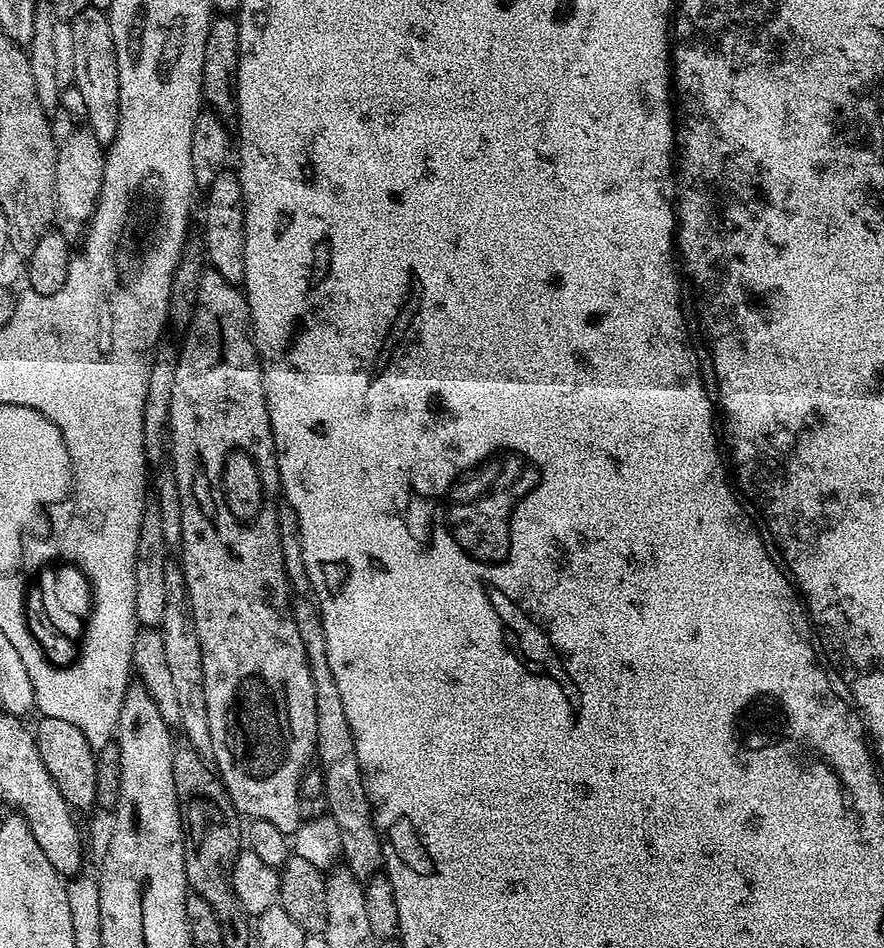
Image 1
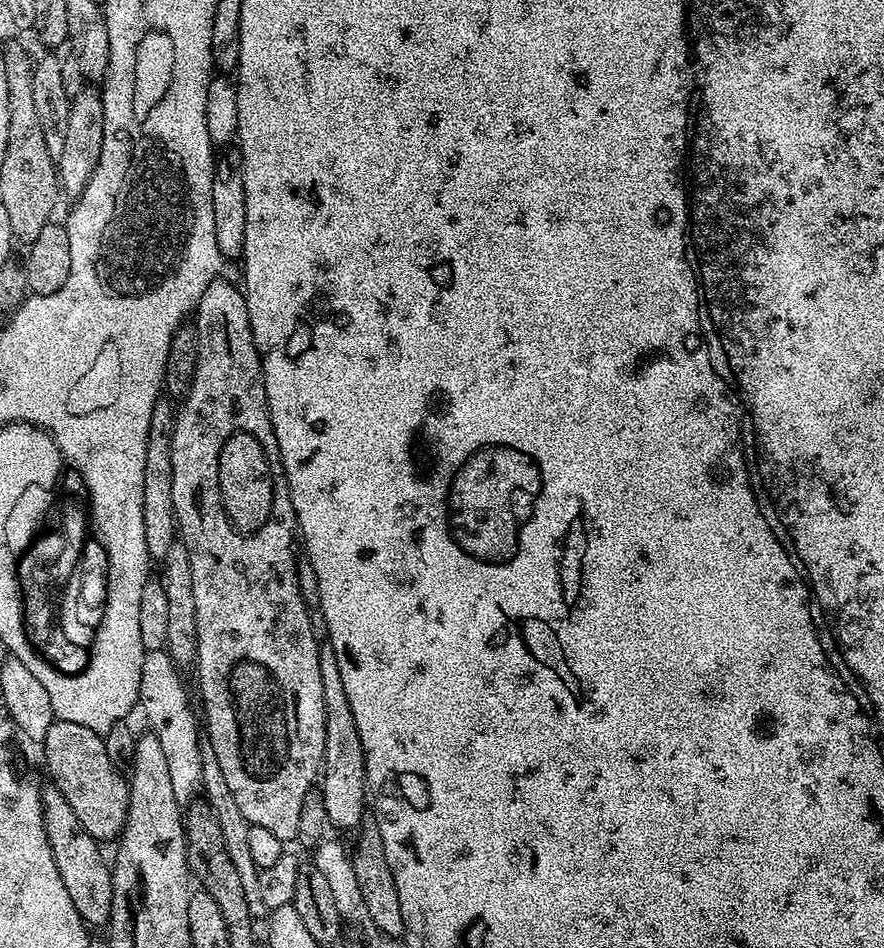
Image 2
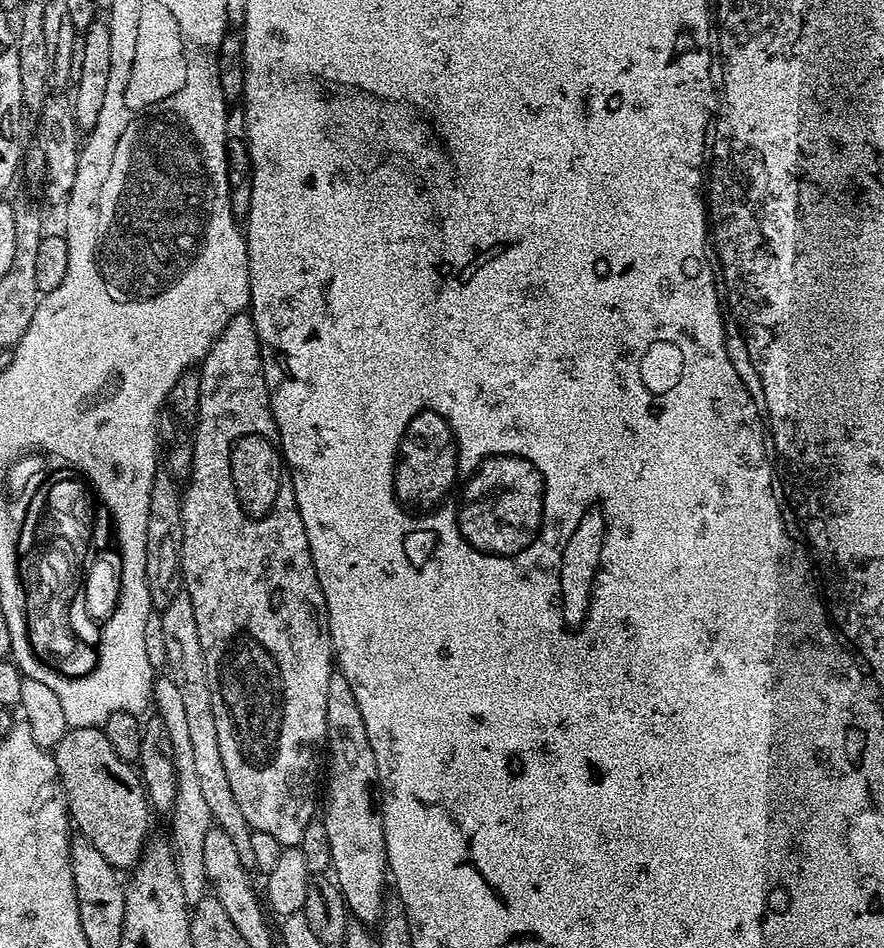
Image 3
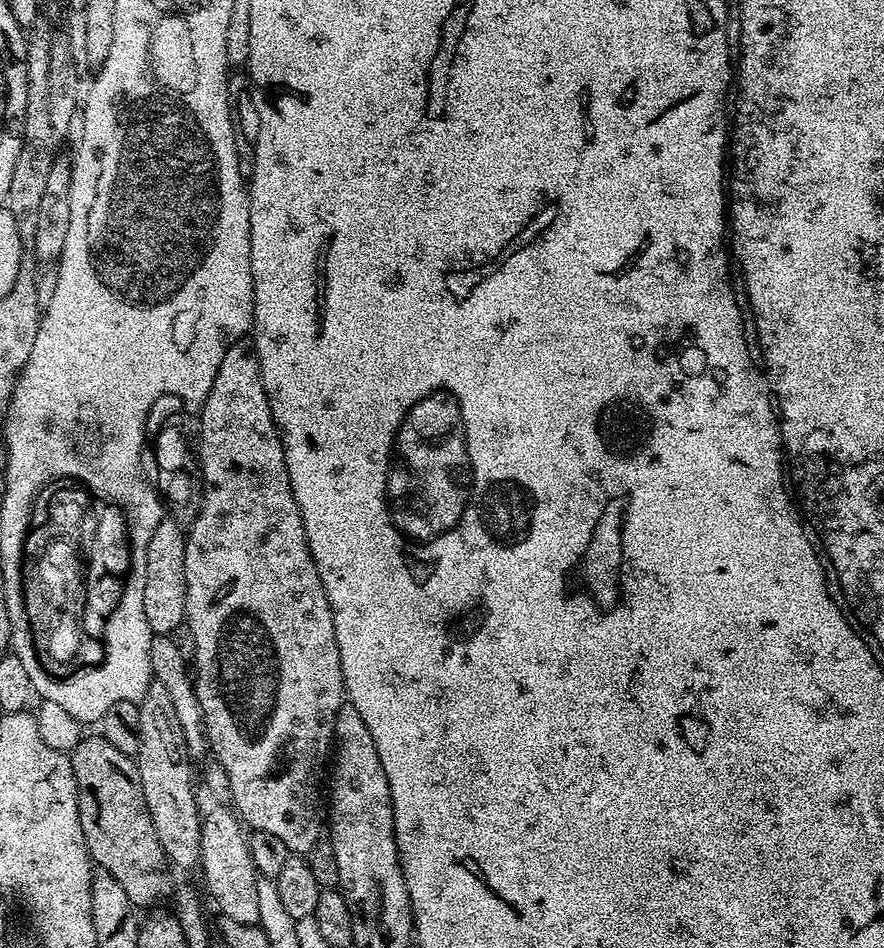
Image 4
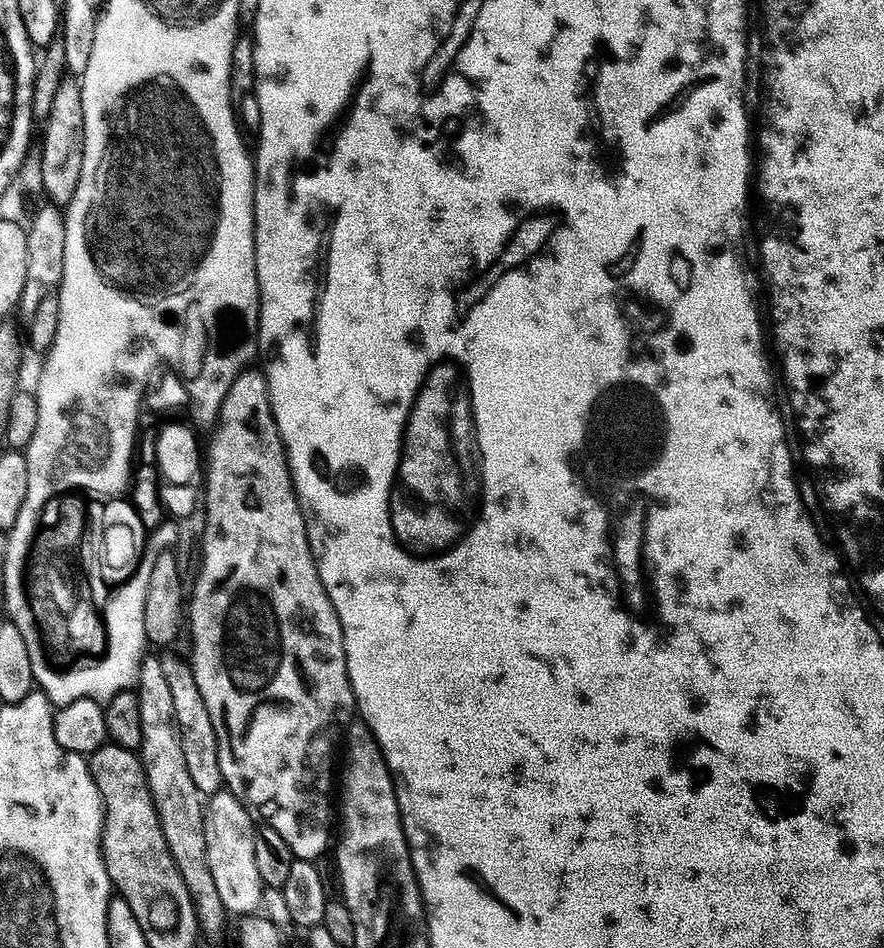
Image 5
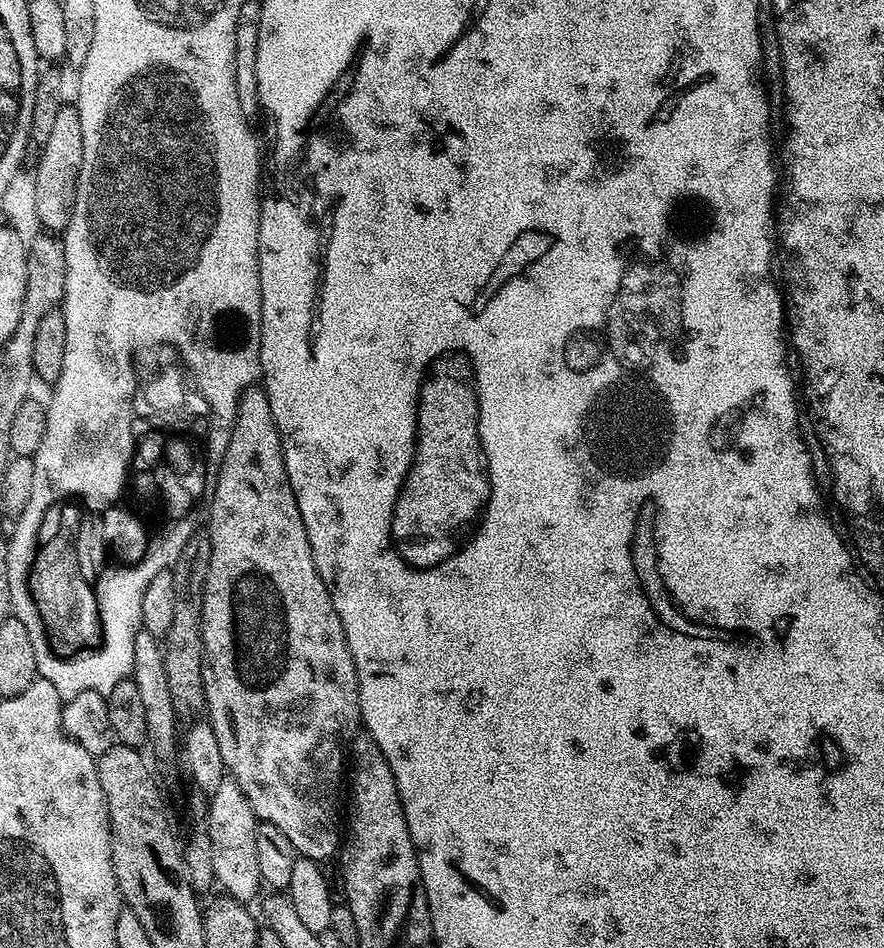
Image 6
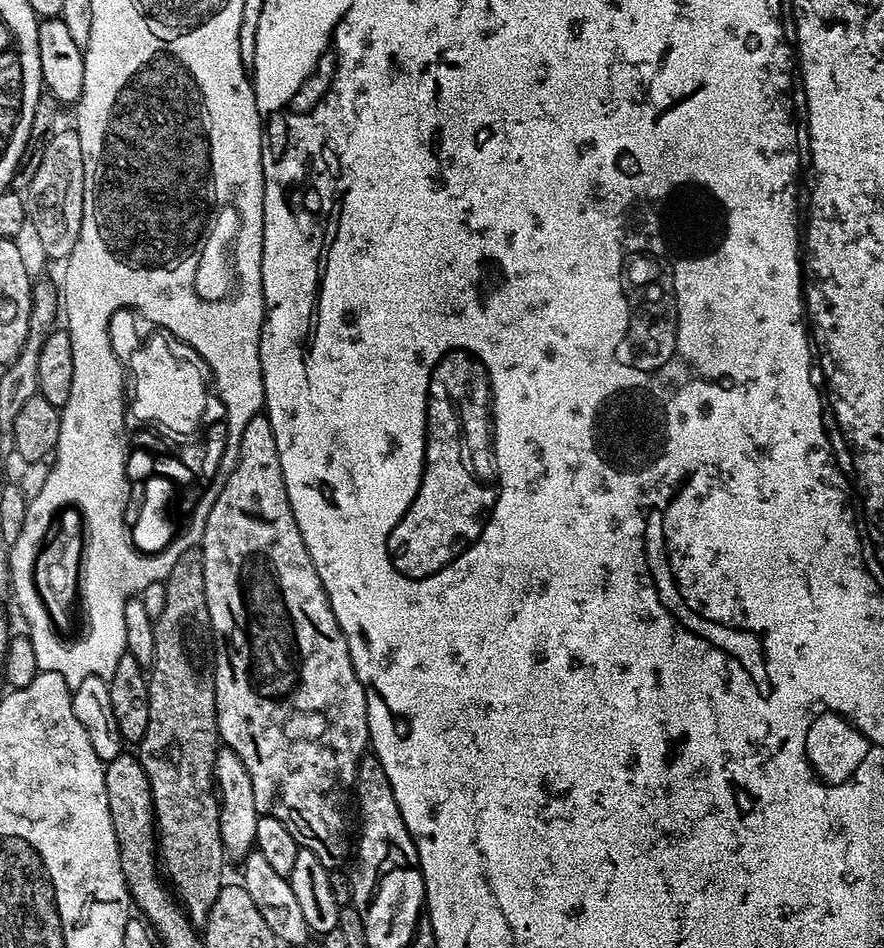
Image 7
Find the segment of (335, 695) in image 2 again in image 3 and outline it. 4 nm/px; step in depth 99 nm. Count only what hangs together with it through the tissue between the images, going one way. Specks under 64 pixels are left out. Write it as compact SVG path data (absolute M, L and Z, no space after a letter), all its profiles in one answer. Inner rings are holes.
M339 670L333 671L330 678L326 734L328 809L324 812L324 836L328 839L328 856L332 859L331 875L348 904L349 913L365 926L376 926L384 911L384 883L387 885L390 880L378 799L378 762L374 762L374 750L370 750L366 722L362 722L362 710L358 710L354 690L350 690L350 682L346 682Z

